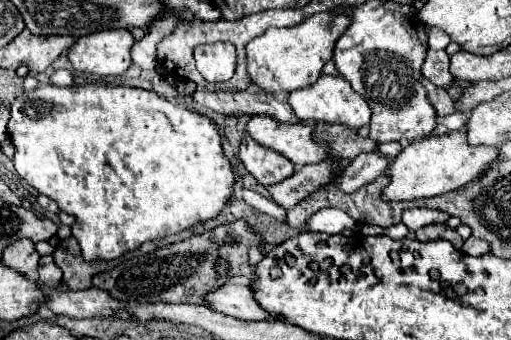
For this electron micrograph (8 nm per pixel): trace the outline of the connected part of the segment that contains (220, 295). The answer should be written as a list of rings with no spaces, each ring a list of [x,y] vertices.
[[[243,264],[237,276],[229,278],[221,288],[215,288],[213,292],[205,294],[205,304],[215,312],[239,320],[267,320],[269,314],[263,308],[259,308],[259,304],[253,300],[253,292],[249,290],[251,280],[253,280],[253,266]]]

